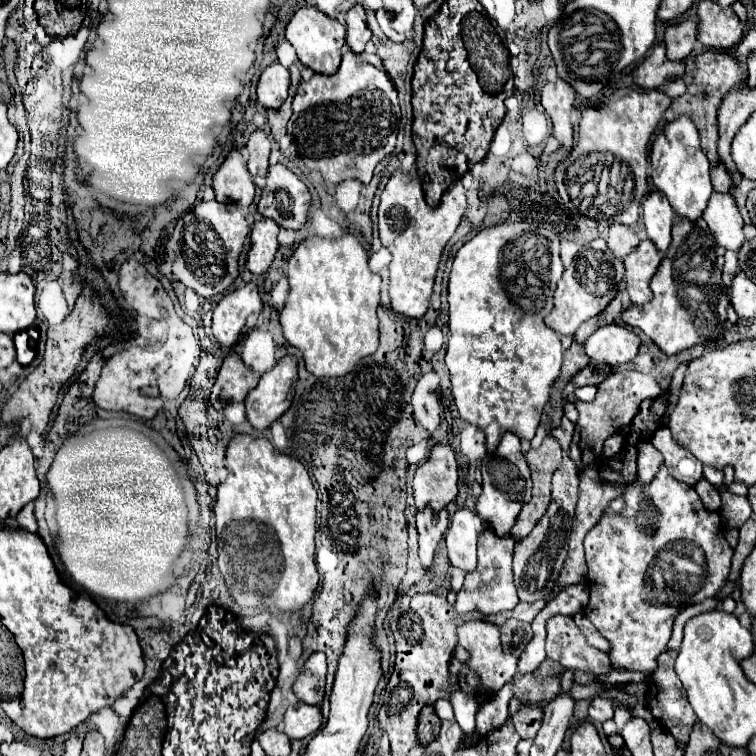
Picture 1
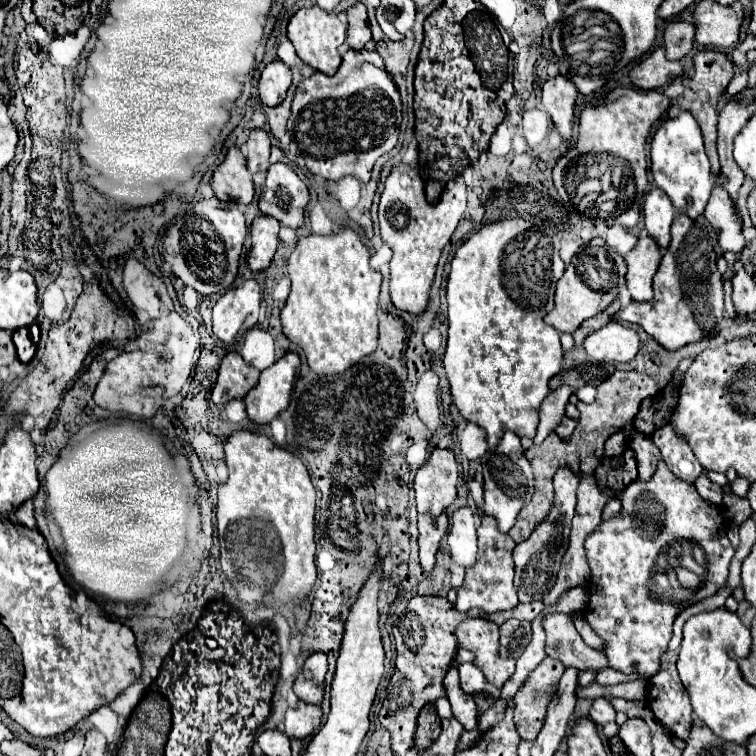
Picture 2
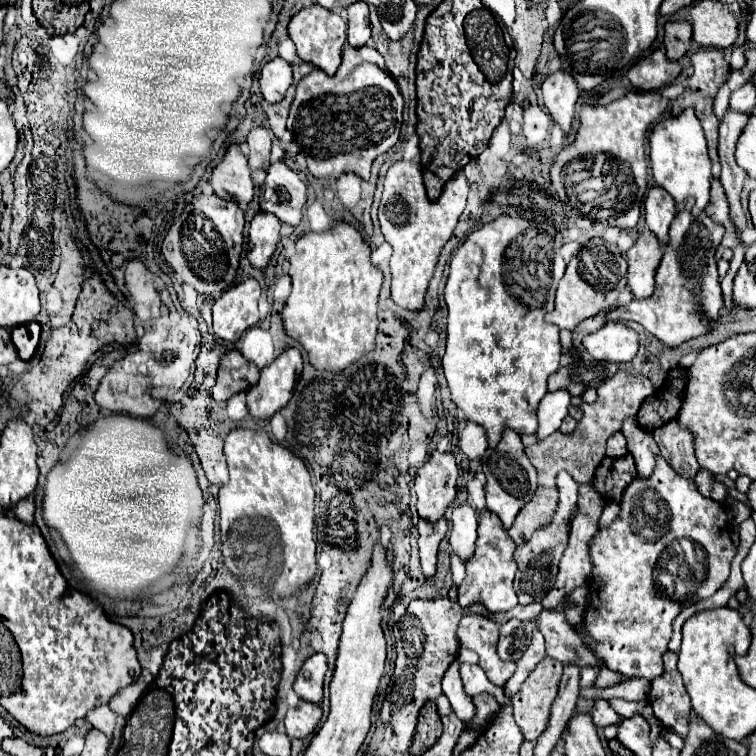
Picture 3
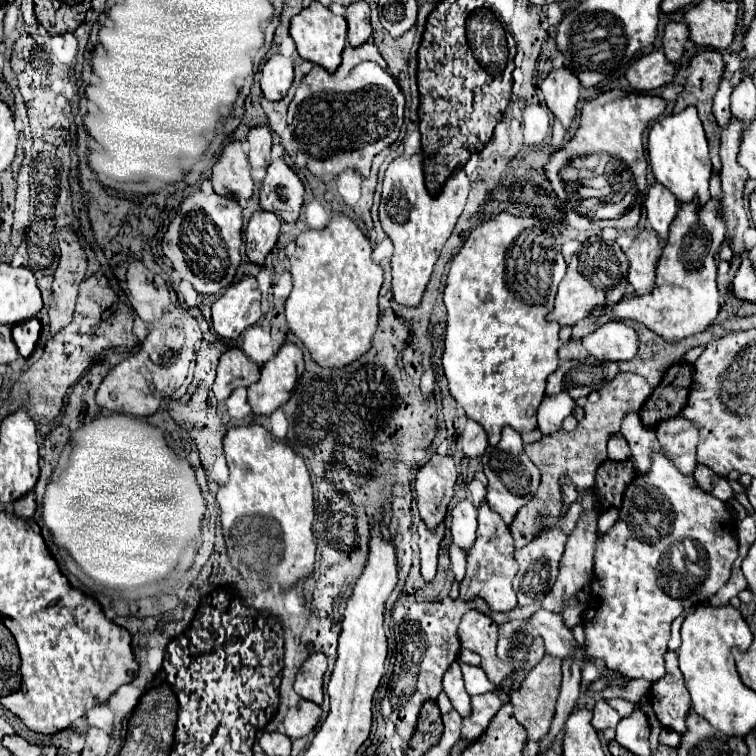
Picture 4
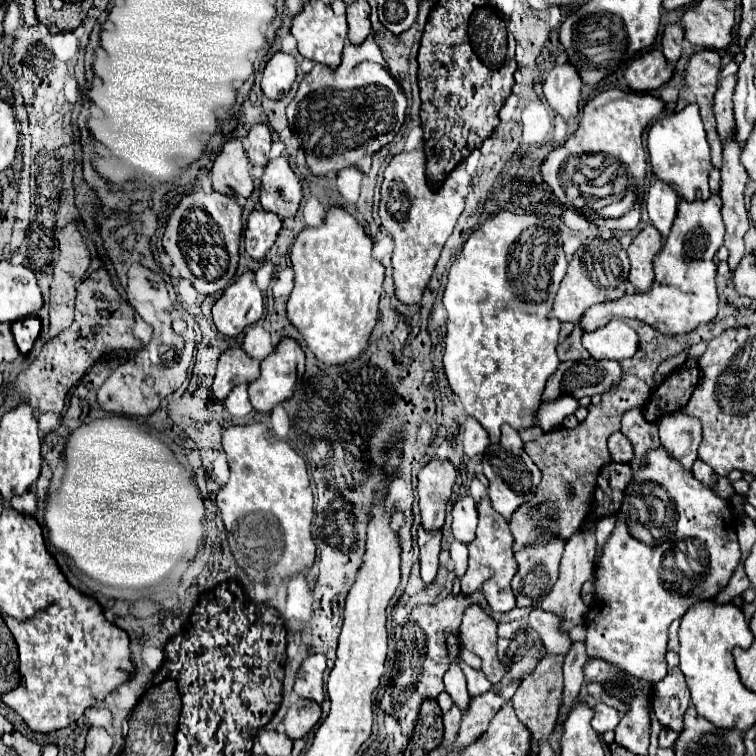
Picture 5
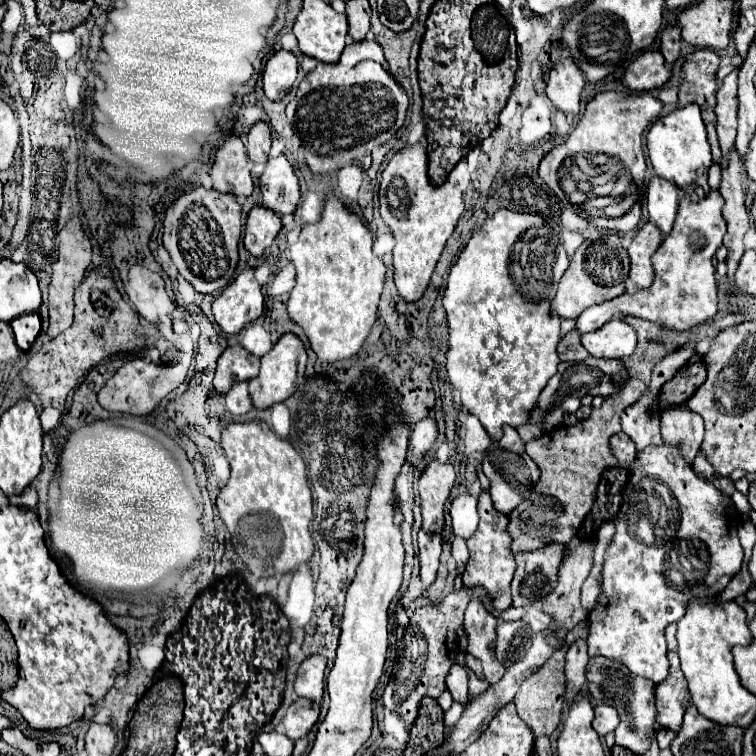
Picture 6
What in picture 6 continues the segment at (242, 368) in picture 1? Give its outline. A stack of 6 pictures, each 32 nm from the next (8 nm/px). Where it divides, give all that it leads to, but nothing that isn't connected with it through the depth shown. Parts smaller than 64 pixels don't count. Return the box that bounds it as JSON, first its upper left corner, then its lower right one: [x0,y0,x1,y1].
[214,344,260,394]

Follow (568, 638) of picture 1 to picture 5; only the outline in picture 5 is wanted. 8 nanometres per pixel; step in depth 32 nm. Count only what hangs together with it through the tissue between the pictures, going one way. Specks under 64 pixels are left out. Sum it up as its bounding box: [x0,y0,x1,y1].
[528,606,570,654]

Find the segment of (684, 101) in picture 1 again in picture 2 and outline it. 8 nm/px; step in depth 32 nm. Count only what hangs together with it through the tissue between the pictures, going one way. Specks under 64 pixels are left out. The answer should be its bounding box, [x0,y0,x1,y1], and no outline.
[668,50,736,176]

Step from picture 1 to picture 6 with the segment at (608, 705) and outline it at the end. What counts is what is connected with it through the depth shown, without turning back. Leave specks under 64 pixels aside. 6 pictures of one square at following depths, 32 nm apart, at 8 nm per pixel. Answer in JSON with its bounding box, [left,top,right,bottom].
[592,704,618,736]

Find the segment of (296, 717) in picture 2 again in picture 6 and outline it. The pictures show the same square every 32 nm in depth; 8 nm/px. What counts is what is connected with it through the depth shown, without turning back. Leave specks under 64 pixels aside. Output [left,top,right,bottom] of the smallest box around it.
[282,698,320,740]

